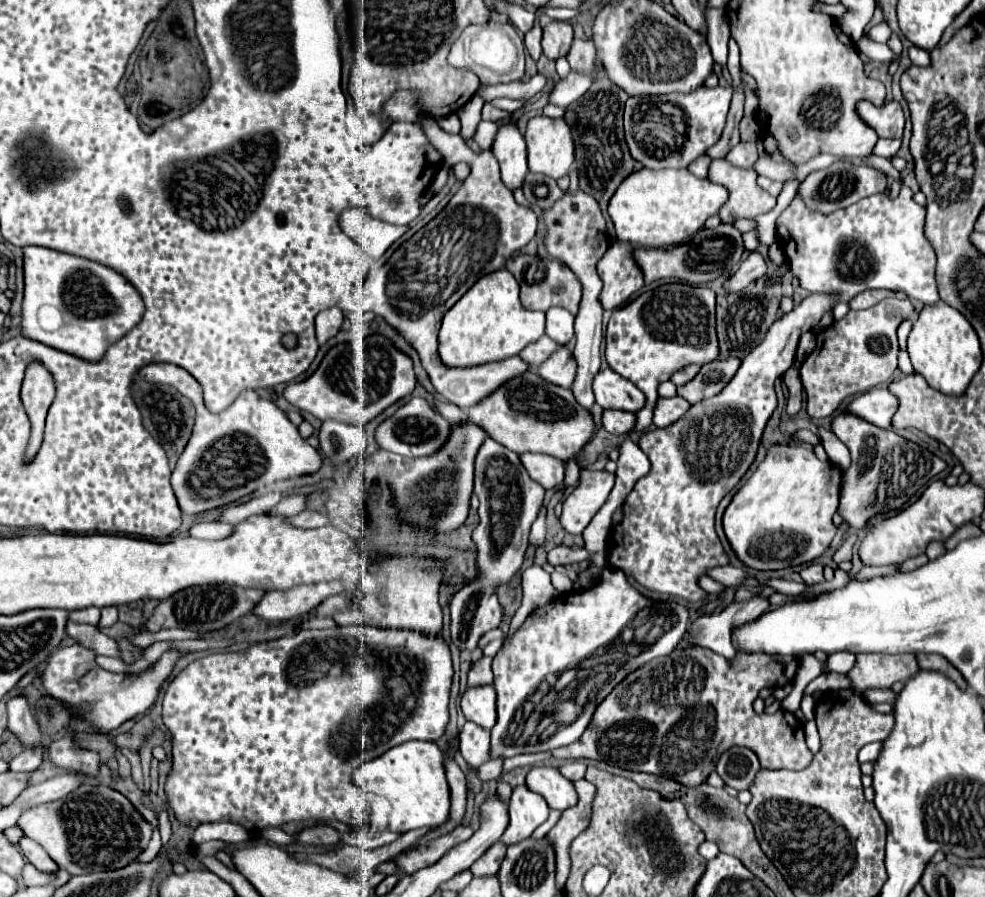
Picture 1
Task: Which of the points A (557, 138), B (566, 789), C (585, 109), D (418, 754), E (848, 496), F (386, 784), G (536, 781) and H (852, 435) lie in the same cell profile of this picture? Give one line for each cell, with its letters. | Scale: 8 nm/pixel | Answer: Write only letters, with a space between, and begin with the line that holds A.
A
B G
C
D F
E H

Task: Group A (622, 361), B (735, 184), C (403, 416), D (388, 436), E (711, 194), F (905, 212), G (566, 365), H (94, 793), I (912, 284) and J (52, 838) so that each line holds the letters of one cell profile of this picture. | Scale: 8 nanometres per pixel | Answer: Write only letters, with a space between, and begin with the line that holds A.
A
B
C D
E
F I
G
H J

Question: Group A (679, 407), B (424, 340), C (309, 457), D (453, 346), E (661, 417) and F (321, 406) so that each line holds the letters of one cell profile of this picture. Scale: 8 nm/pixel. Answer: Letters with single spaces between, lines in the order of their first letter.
A E
B
C
D
F

